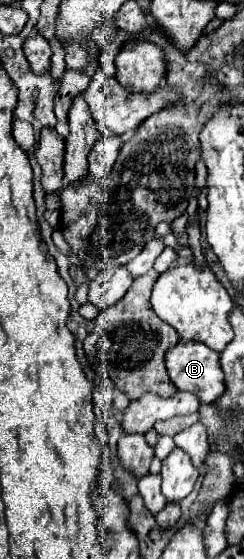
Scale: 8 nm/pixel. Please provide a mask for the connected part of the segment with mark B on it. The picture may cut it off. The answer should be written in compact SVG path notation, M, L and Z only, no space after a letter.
M180 342L166 354L166 368L172 384L182 392L192 392L200 404L212 404L224 394L224 372L218 354L200 342Z

